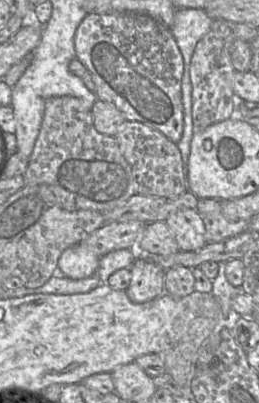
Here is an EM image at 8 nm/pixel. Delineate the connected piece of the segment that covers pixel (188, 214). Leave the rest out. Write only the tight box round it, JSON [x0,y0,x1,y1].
[165,208,207,251]

